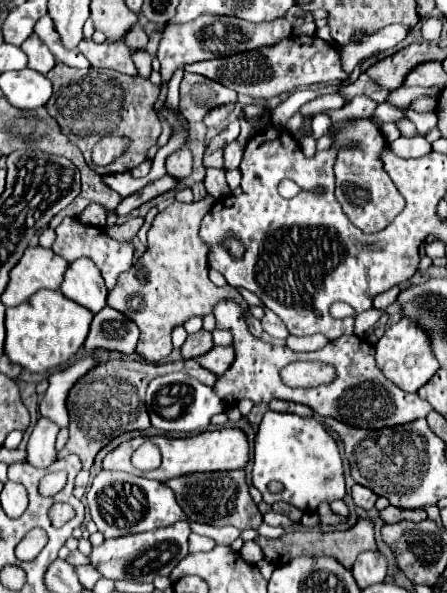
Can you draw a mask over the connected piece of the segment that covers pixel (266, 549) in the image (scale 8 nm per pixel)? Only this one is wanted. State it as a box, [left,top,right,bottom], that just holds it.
[256,519,376,569]

